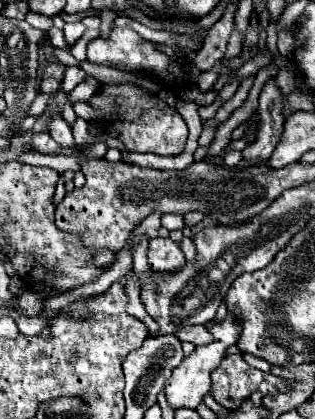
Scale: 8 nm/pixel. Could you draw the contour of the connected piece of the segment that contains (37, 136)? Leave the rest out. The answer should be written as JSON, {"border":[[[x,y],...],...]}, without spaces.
{"border":[[[34,133],[32,137],[32,143],[34,143],[34,149],[44,153],[44,155],[50,155],[50,153],[64,153],[64,155],[72,155],[76,153],[76,149],[58,149],[56,141],[48,135],[48,133]]]}

